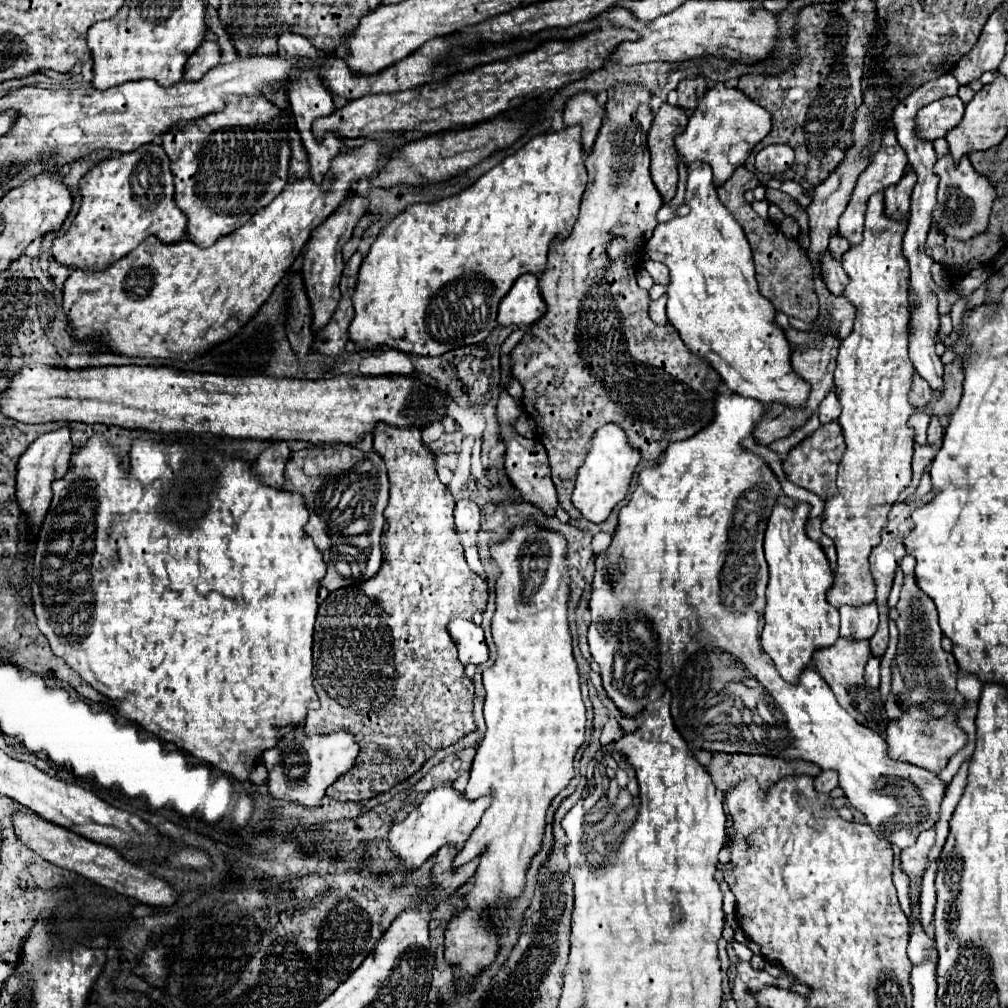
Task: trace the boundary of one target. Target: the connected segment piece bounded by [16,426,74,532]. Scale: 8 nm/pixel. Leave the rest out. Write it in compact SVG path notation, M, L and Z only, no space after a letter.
M62 426L54 432L46 432L42 436L38 436L30 444L30 448L20 456L18 474L16 474L16 492L18 492L18 504L22 504L22 510L30 516L32 532L38 532L38 528L46 516L46 510L50 506L50 500L52 500L50 484L56 478L62 478L66 474L72 452L74 452L74 448L70 442L70 430L66 426Z

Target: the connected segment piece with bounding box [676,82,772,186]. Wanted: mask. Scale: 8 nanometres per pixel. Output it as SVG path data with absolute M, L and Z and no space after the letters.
M716 82L714 88L708 88L698 100L684 132L676 136L676 148L684 156L684 164L694 160L708 162L714 170L714 182L720 186L732 176L736 166L746 162L752 148L770 132L770 128L772 116L766 108L752 102L742 90L726 88L724 82Z

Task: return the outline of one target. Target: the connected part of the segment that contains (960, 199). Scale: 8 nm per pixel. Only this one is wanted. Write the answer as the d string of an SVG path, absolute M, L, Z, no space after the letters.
M948 152L936 160L934 172L940 176L940 184L938 204L932 212L932 220L936 220L948 236L954 236L958 240L968 240L978 232L984 232L992 210L992 202L996 200L994 186L984 176L978 176L978 172L974 172L968 156L962 156L962 160L956 164Z

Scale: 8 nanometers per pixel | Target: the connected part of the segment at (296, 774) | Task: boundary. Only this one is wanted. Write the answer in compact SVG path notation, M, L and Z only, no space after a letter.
M290 726L278 744L262 754L268 768L268 786L272 796L292 800L304 806L318 806L324 790L342 774L348 772L358 756L358 742L346 728L330 734L306 734L304 726Z

